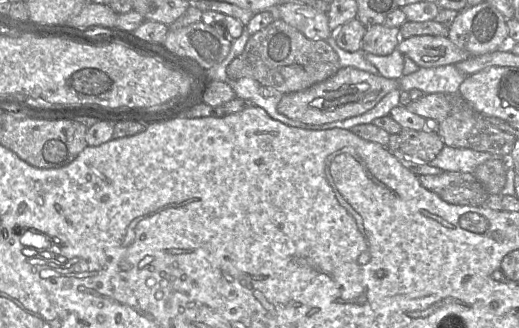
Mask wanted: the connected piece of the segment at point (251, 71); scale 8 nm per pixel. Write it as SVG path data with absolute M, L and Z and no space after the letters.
M281 19L251 35L244 50L227 67L231 80L251 78L283 94L303 91L333 76L340 69L337 53L325 40L312 40Z

